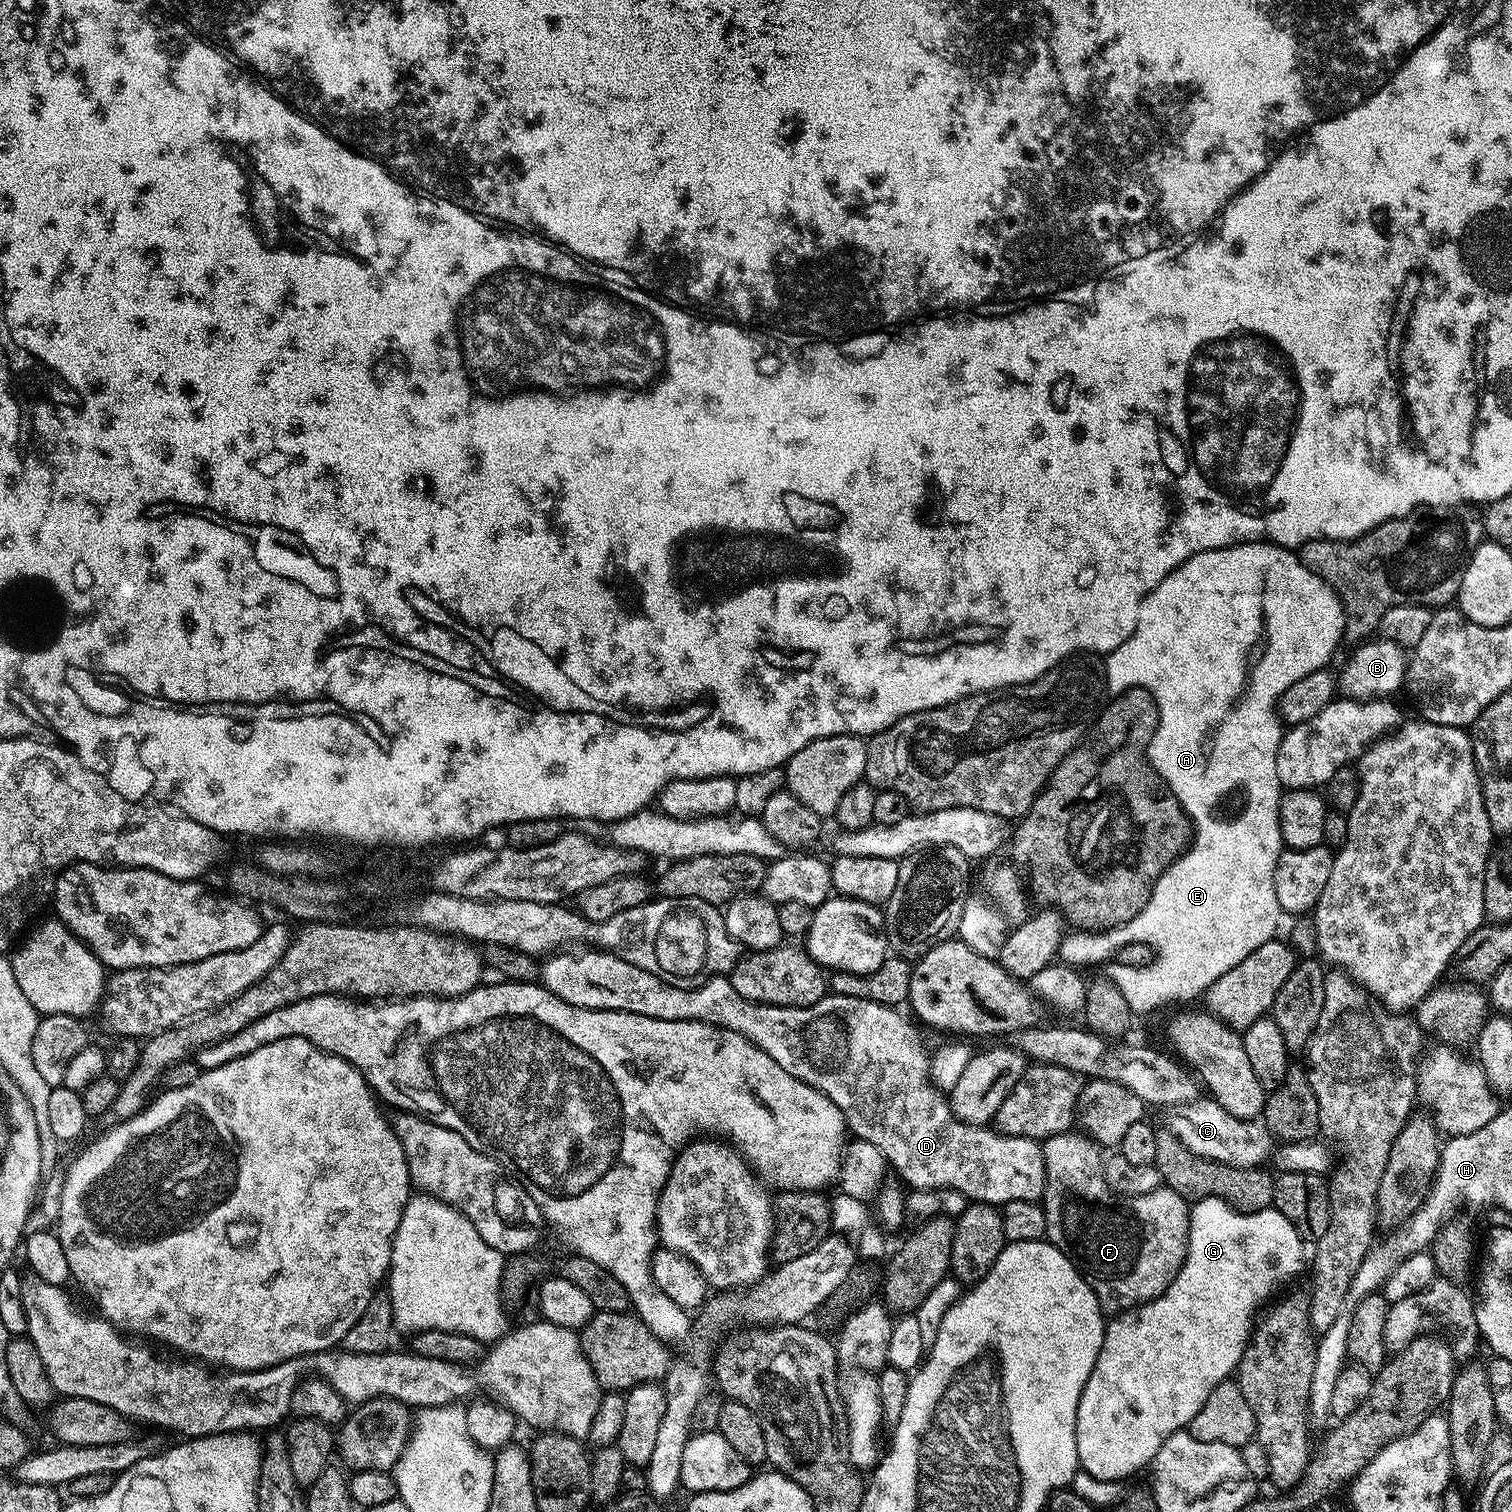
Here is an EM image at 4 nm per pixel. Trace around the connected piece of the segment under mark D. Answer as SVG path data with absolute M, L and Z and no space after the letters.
M588 950L574 960L560 962L556 954L556 984L548 987L558 998L579 1008L597 1008L603 1012L633 1012L655 1020L697 1020L740 1034L758 1046L786 1074L816 1088L830 1098L833 1109L844 1117L847 1131L855 1139L878 1146L887 1163L913 1189L949 1188L960 1191L969 1201L978 1204L1003 1206L1023 1200L1039 1201L1047 1180L1044 1150L1037 1141L1021 1136L1003 1136L988 1126L966 1124L958 1119L949 1101L928 1079L929 1053L924 1053L912 1037L912 1028L899 1016L895 1007L863 1000L857 996L826 994L818 1002L805 1008L779 1008L773 1004L755 1004L744 1000L734 990L728 976L714 976L697 988L670 986L653 972L630 966L622 958L608 952Z

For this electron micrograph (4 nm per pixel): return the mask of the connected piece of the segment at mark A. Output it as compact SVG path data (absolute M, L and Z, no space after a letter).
M1253 542L1251 544L1234 544L1230 548L1211 548L1191 556L1182 566L1178 566L1146 598L1140 603L1138 610L1138 626L1134 626L1134 634L1122 642L1113 652L1106 656L1106 688L1112 694L1124 694L1134 688L1145 688L1154 694L1158 702L1158 731L1154 734L1154 742L1146 749L1146 759L1153 764L1167 784L1170 791L1178 798L1184 811L1195 823L1204 823L1216 808L1235 788L1241 788L1242 804L1250 804L1252 799L1252 816L1280 816L1280 797L1282 787L1275 770L1276 755L1279 752L1282 737L1282 721L1277 715L1278 701L1294 682L1306 678L1310 674L1329 667L1336 647L1342 644L1344 634L1344 608L1336 597L1336 592L1326 581L1318 578L1309 570L1304 561L1293 549L1282 548L1279 544Z

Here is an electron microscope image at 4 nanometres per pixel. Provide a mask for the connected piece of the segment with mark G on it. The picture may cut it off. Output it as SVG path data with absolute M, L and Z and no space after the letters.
M1206 1198L1195 1201L1191 1205L1188 1214L1188 1257L1184 1260L1179 1274L1174 1282L1158 1298L1154 1298L1148 1304L1142 1304L1139 1308L1130 1308L1113 1315L1105 1323L1104 1337L1102 1338L1102 1350L1098 1350L1098 1362L1094 1362L1094 1370L1082 1390L1082 1398L1078 1402L1078 1414L1076 1415L1076 1445L1078 1446L1078 1458L1080 1468L1085 1472L1094 1474L1094 1478L1103 1480L1115 1480L1123 1482L1127 1476L1140 1472L1144 1467L1155 1461L1158 1450L1162 1450L1162 1442L1170 1438L1175 1432L1183 1432L1188 1423L1202 1410L1206 1398L1210 1398L1210 1390L1218 1386L1223 1380L1229 1379L1239 1369L1240 1359L1246 1350L1249 1339L1254 1331L1254 1319L1252 1315L1283 1286L1287 1280L1292 1280L1300 1271L1306 1268L1306 1252L1304 1256L1305 1241L1300 1239L1298 1230L1290 1226L1290 1222L1275 1207L1264 1208L1260 1212L1235 1212L1226 1202L1218 1198Z

